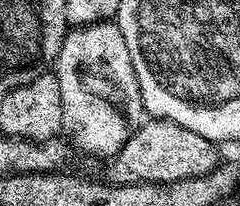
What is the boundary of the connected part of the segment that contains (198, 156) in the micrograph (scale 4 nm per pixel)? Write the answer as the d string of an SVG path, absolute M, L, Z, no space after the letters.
M147 120L136 134L134 131L128 137L117 155L117 162L123 165L127 173L124 175L136 182L176 182L214 174L220 165L215 150L216 143L210 142L205 136L197 136L197 132L189 132L189 128L181 128L181 124Z

